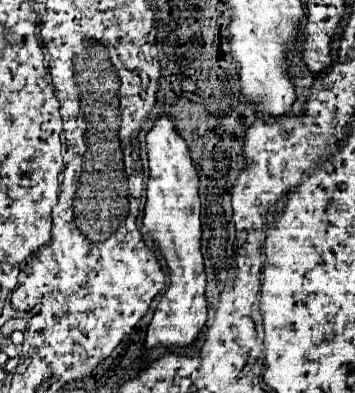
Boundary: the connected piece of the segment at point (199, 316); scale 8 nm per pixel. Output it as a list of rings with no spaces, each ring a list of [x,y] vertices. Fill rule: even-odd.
[[[162,115],[154,129],[146,137],[148,159],[150,159],[150,179],[146,187],[146,207],[144,207],[144,227],[154,237],[160,247],[168,267],[170,267],[170,287],[164,291],[152,323],[148,327],[146,347],[186,347],[194,343],[200,329],[206,323],[206,273],[204,257],[200,251],[202,223],[198,209],[198,173],[190,159],[186,141],[174,129],[170,117]]]

